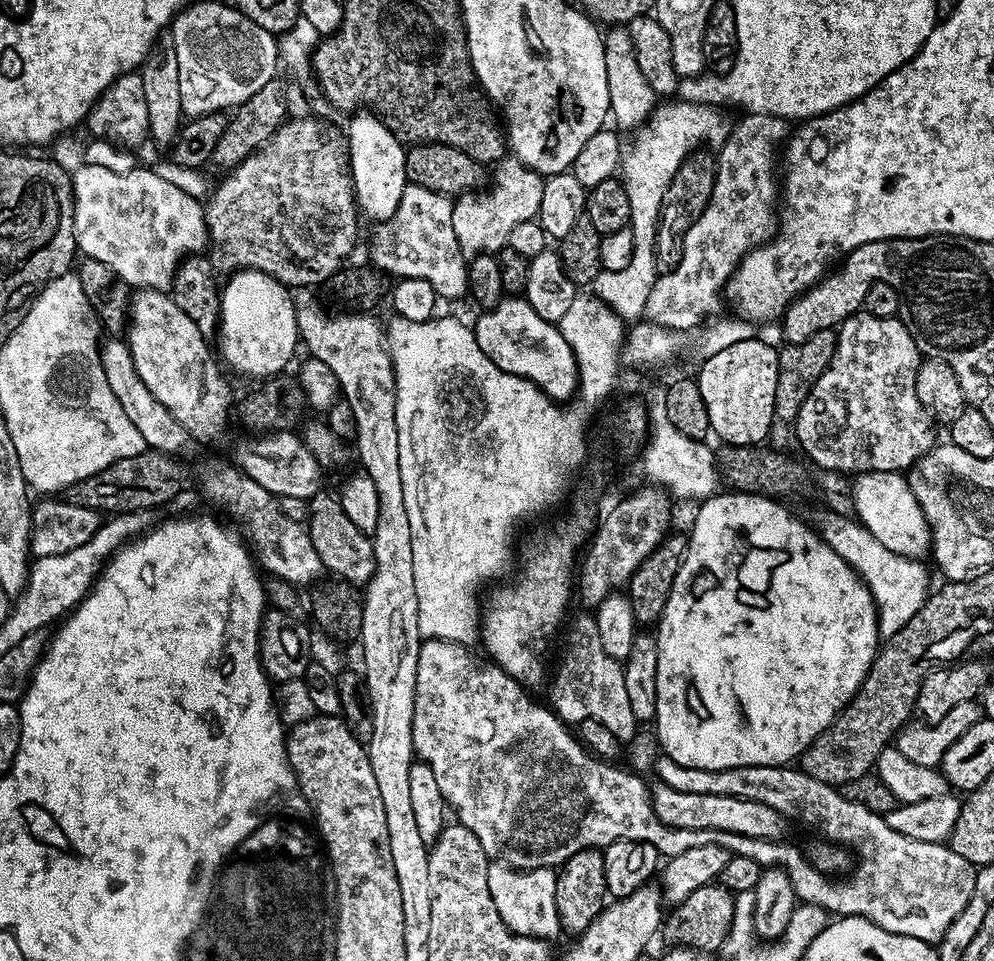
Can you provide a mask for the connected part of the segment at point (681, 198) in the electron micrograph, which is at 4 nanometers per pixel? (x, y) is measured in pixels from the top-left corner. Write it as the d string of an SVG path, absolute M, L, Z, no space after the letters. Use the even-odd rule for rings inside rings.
M697 150L684 159L664 195L664 205L660 208L660 225L656 231L657 269L670 269L679 260L686 230L690 230L692 223L700 217L714 190L717 157L704 151L708 150Z

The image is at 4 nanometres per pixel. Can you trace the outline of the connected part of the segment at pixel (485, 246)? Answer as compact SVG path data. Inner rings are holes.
M505 158L495 165L492 180L496 185L489 192L469 190L453 203L454 234L458 234L458 246L465 258L484 254L496 254L507 245L510 230L518 222L538 217L538 206L542 206L544 177L522 161Z

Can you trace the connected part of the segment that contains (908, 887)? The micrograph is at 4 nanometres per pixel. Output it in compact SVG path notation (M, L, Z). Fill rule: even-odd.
M668 757L658 762L662 780L678 790L692 793L716 793L758 801L780 811L799 808L810 827L820 830L825 841L850 849L858 859L850 883L844 880L840 886L833 879L817 871L811 861L797 854L790 844L773 840L752 839L735 835L729 841L733 853L754 858L762 868L777 867L787 872L795 897L805 905L832 912L831 915L859 916L873 920L890 934L902 934L925 940L935 945L943 940L948 927L963 912L975 889L977 869L962 854L954 854L947 843L931 844L914 838L906 838L893 832L887 821L876 812L841 795L835 785L818 782L801 769L774 767L736 767L726 771L698 770L683 767Z

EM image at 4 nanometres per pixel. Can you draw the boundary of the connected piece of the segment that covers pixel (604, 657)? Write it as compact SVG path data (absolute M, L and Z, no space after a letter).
M591 613L578 615L566 634L564 644L560 656L562 662L550 688L549 707L563 723L596 720L604 724L619 742L628 743L638 731L638 722L627 699L623 665L610 658L603 649L595 617Z

